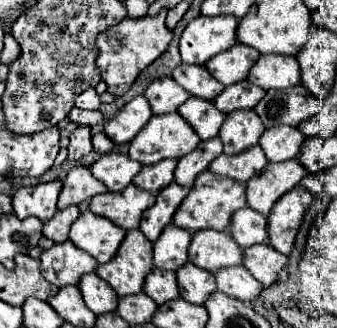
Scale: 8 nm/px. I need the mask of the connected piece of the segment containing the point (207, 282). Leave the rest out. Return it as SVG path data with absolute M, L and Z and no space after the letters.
M191 261L177 269L177 283L181 297L195 305L203 305L203 301L217 289L213 273L193 265Z

